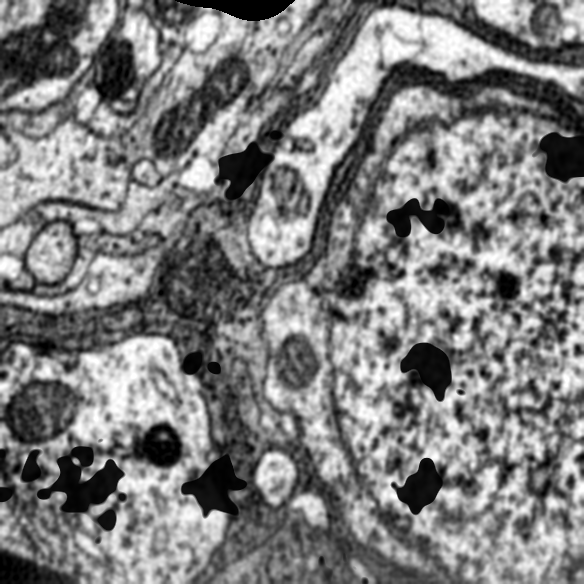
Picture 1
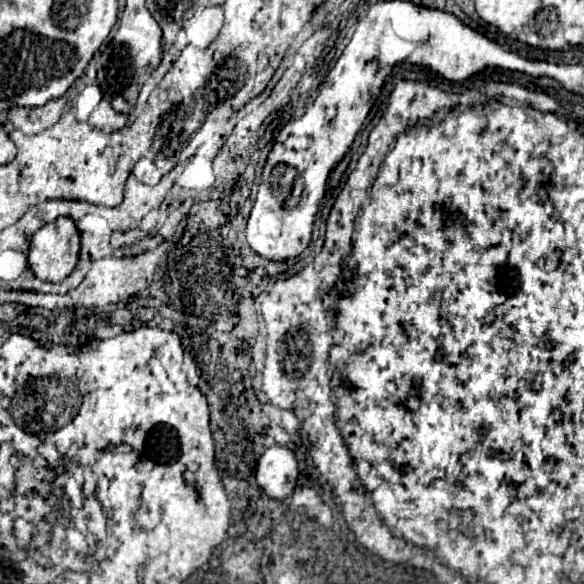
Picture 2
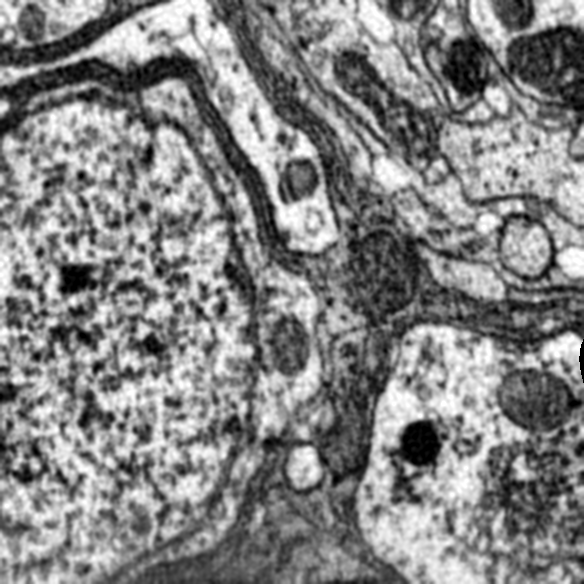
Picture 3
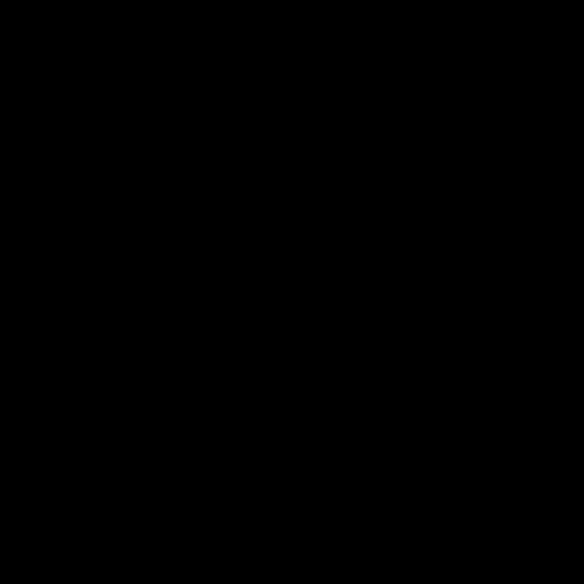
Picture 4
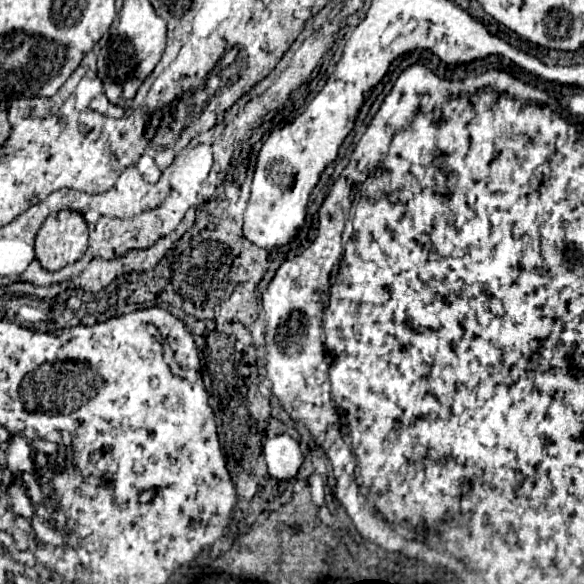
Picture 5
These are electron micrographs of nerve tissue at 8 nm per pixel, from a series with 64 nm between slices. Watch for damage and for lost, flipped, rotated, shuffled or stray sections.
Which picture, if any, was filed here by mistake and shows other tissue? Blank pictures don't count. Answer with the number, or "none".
none

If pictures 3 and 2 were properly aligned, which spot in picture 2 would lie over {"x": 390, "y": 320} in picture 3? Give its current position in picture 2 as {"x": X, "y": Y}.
{"x": 193, "y": 320}

